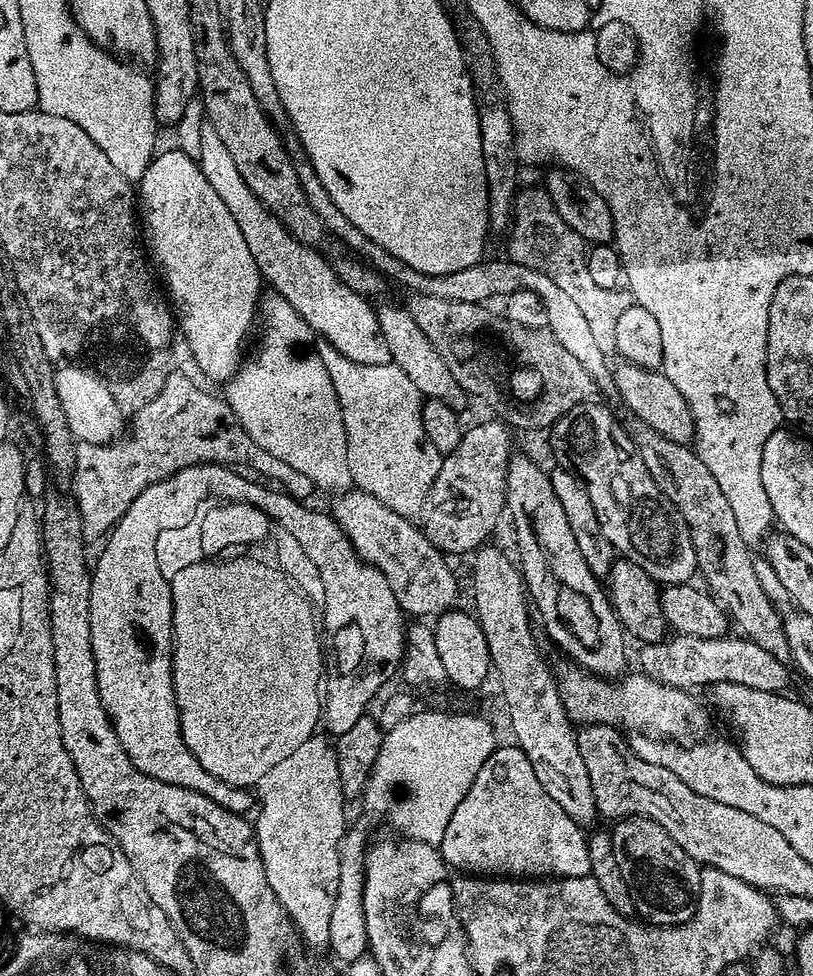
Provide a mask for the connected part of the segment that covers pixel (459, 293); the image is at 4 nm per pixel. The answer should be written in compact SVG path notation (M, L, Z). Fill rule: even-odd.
M501 258L501 260L488 259L481 259L480 263L474 266L466 266L466 270L454 270L450 274L434 274L433 276L422 274L420 270L414 270L399 262L396 264L396 268L392 268L392 274L387 279L396 284L400 283L402 287L409 288L407 290L409 293L418 296L450 298L454 302L470 302L471 304L484 304L488 302L491 296L503 298L518 290L533 292L546 310L548 331L554 334L554 338L558 338L558 342L562 342L562 346L582 365L586 374L590 374L590 378L596 384L601 397L615 397L616 378L610 364L608 368L609 357L604 348L598 346L598 341L594 339L594 334L590 331L590 324L586 322L586 316L582 314L582 310L574 302L572 293L561 290L558 287L558 282L554 282L554 278L550 278L544 272L539 272L537 268L522 266L507 258Z

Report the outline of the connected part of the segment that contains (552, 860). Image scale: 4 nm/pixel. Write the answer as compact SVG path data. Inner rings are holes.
M498 746L482 762L470 790L458 808L446 822L446 832L438 846L440 857L449 869L457 868L460 874L479 874L484 878L563 878L565 876L586 876L590 873L590 856L586 832L574 823L570 814L542 790L542 782L534 775L530 758L515 746Z

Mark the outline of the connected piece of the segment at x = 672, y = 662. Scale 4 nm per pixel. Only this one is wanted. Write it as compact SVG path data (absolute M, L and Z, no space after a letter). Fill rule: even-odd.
M683 634L660 640L656 644L645 644L639 650L639 671L653 676L658 682L675 688L700 690L714 682L738 682L742 686L754 686L754 690L783 693L788 684L789 665L774 658L754 642L743 638L694 638ZM700 688L700 689L696 689Z

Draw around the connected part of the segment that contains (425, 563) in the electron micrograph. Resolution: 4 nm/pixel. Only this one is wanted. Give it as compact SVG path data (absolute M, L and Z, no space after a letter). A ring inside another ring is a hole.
M344 490L335 497L336 500L330 507L330 515L346 534L346 538L352 543L352 548L359 554L365 564L374 566L386 578L390 590L396 601L400 603L401 613L412 618L436 618L441 613L447 612L457 602L456 600L456 576L448 569L445 553L429 542L427 536L411 519L396 514L389 506L383 505L378 498L370 493L359 490Z

